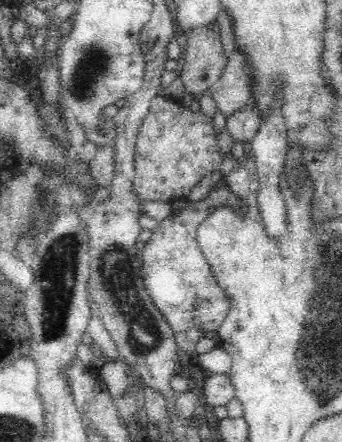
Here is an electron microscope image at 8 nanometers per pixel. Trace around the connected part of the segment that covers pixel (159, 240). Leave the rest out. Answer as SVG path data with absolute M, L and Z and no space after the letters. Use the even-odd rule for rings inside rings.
M226 183L213 186L206 197L198 202L187 201L184 210L172 213L159 222L149 241L140 243L140 260L145 289L174 334L187 332L196 324L206 331L218 331L230 310L230 301L218 286L211 266L203 255L197 241L197 228L214 206L231 204L235 210L244 206Z

